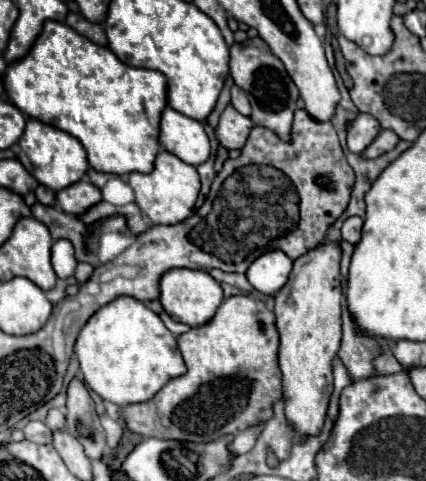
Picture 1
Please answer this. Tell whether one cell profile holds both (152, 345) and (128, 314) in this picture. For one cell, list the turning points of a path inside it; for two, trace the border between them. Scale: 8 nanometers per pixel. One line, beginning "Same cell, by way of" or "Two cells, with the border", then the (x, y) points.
Same cell, by way of (136, 328)

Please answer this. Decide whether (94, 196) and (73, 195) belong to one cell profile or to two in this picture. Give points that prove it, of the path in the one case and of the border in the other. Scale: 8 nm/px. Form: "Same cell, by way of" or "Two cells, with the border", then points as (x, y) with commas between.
Same cell, by way of (82, 187)

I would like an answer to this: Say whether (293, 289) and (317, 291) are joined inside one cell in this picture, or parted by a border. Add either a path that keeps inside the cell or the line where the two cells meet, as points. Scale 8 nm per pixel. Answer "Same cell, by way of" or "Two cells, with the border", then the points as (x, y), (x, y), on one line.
Same cell, by way of (304, 293)

